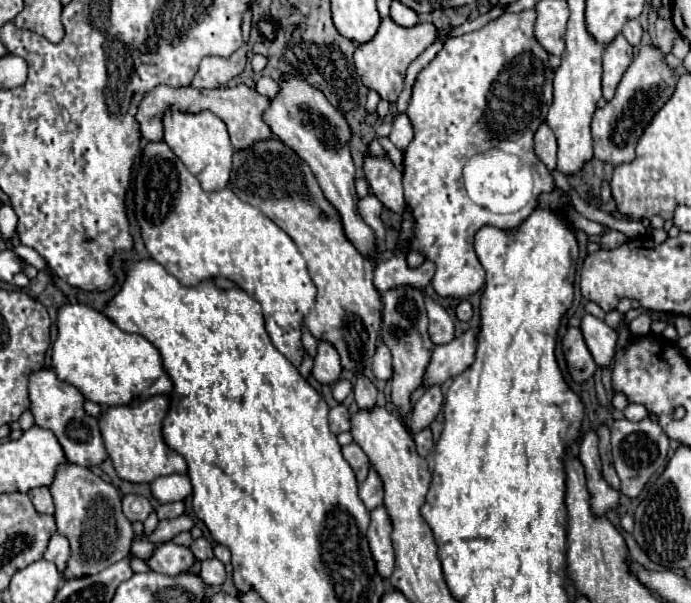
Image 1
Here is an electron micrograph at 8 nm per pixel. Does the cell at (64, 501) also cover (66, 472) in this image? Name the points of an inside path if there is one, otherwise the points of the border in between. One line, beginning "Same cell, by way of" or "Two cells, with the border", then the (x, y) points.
Same cell, by way of (61, 487)

